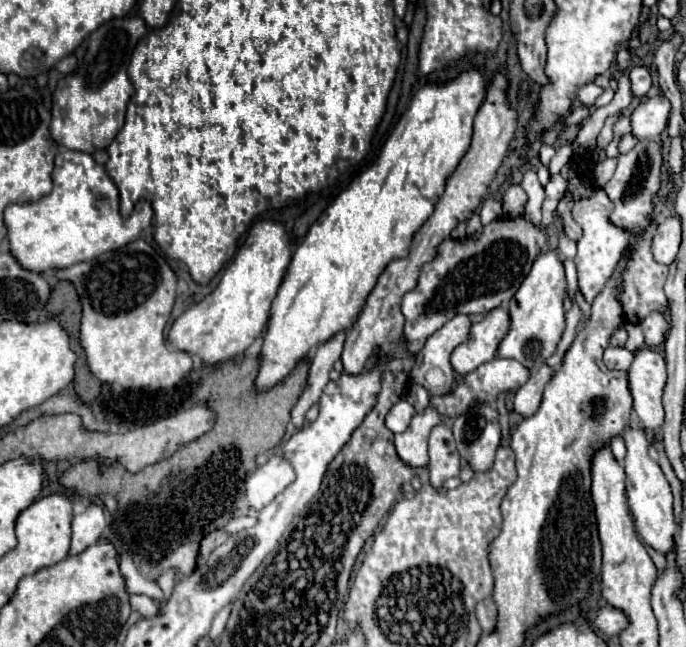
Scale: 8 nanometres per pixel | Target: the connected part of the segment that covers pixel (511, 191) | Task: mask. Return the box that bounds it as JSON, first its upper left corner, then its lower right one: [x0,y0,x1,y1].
[504,186,528,218]

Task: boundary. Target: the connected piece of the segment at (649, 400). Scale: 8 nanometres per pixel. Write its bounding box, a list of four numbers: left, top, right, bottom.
[628,348,666,430]

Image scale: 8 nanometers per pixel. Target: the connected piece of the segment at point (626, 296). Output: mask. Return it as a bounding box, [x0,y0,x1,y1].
[620,222,668,322]

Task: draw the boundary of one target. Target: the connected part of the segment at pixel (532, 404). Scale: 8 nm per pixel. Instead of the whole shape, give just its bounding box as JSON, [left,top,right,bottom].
[514,364,554,418]

